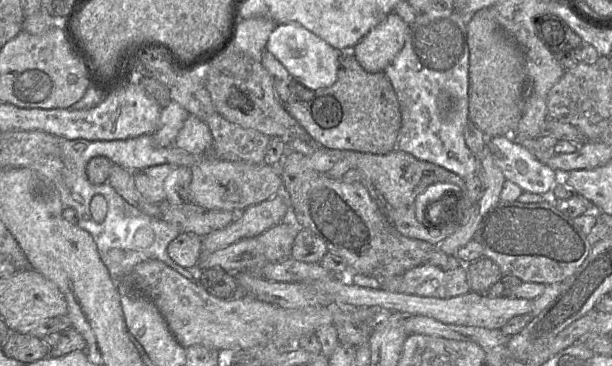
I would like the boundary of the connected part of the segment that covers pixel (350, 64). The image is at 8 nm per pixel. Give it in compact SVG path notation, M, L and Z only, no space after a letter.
M341 51L336 82L329 87L312 90L291 78L289 97L283 103L288 113L322 148L371 154L388 154L397 148L402 117L397 94L384 72L369 73L350 51Z

